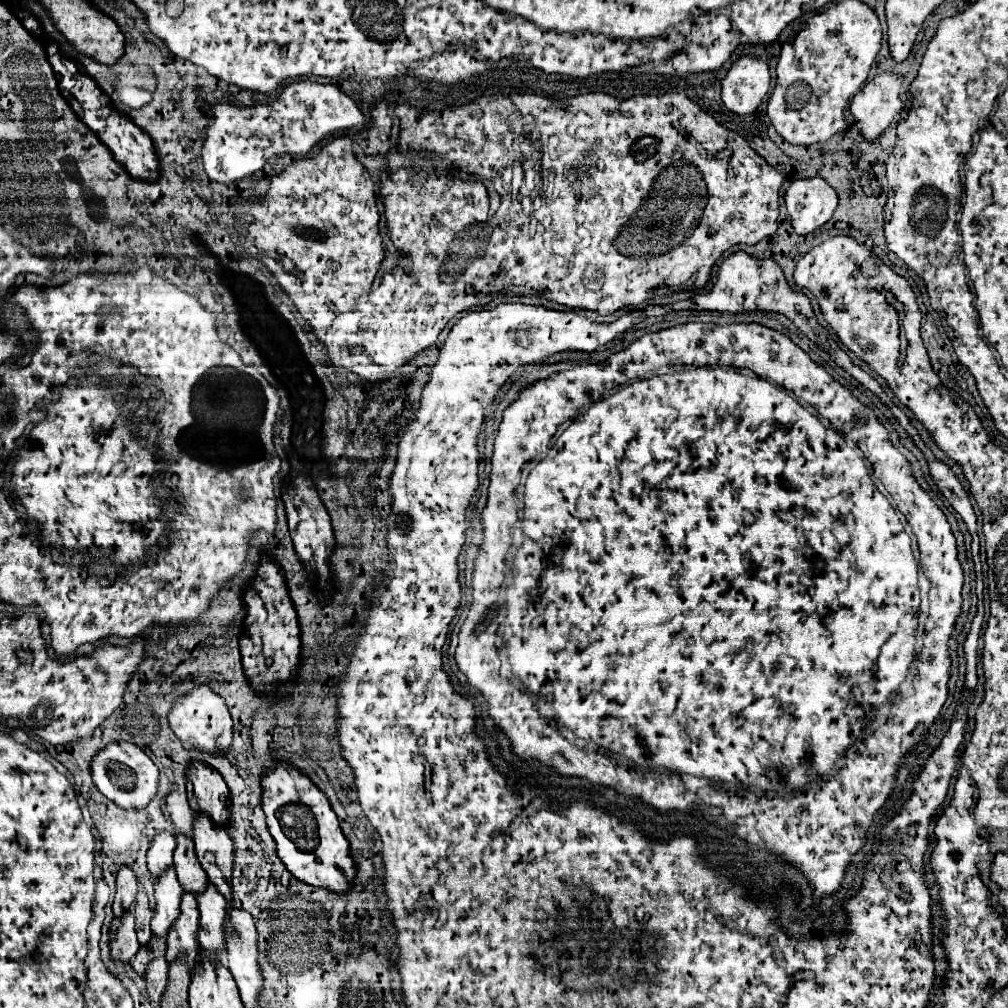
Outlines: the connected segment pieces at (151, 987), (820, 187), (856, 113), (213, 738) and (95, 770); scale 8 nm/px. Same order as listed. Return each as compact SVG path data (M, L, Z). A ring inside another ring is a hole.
M166 958L152 960L150 968L146 968L144 980L146 980L146 986L148 986L148 996L154 1002L160 1002L160 998L166 990L166 984L168 984L168 962L166 962Z
M808 178L792 182L784 200L796 234L810 234L832 218L838 204L838 194L826 180Z
M878 74L860 94L854 96L850 112L860 136L868 142L876 140L892 124L898 124L906 104L902 94L902 78L898 74Z
M198 686L194 690L186 692L182 698L174 700L172 708L168 712L168 724L182 742L188 742L188 744L200 748L202 752L212 750L214 754L218 754L218 750L226 750L232 742L232 718L230 718L228 706L226 706L224 698L220 698L208 686Z
M114 742L106 744L106 748L98 750L94 760L90 762L90 774L96 788L120 808L146 808L158 788L158 768L156 764L134 744L130 742Z

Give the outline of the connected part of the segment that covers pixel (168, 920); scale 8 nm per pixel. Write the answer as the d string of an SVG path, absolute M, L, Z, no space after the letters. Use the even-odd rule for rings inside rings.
M174 866L166 868L162 876L156 880L156 908L154 908L154 918L152 918L152 932L156 936L166 938L168 928L180 914L180 896L182 896L182 886L178 884Z

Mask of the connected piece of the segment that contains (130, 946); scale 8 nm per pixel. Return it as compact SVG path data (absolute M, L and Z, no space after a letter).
M126 912L126 916L112 920L112 924L110 924L110 954L112 954L112 958L124 966L138 952L138 948L140 948L140 944L136 940L132 912Z

